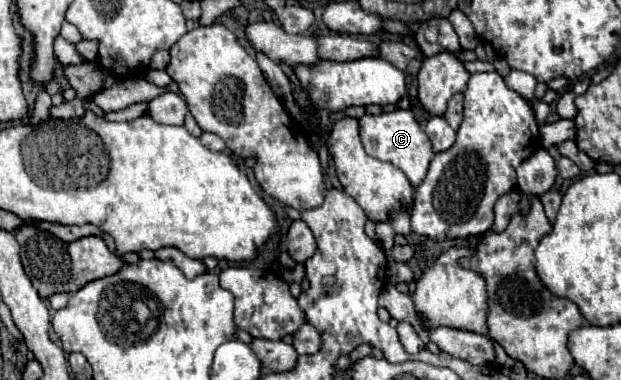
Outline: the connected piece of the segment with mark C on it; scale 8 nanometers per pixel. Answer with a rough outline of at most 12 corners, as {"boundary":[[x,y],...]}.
{"boundary":[[410,110],[360,118],[372,158],[390,162],[412,186],[434,158]]}

